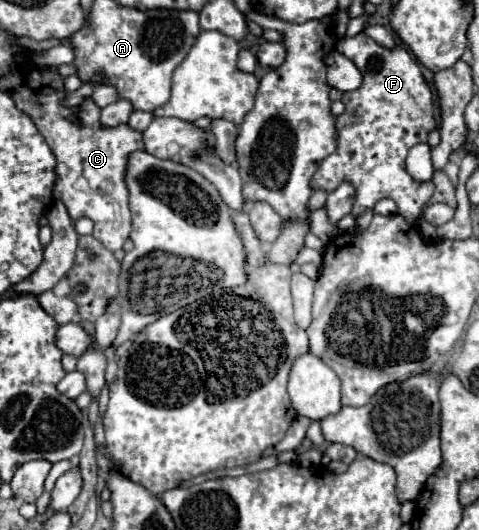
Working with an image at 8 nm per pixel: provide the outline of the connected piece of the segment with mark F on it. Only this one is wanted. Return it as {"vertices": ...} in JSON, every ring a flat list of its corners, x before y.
{"vertices":[[361,32,353,38,343,38,337,50,353,60,361,70,363,82,357,90,341,96,345,112,335,118,337,148,313,174,311,188,331,192,341,182,349,182,355,188,353,218,371,210,377,200,391,198,407,222,417,222,435,186,433,182,417,184,405,170,405,158,415,144,427,142,429,132,437,128,431,86,425,82,417,60,399,44,385,48]]}

